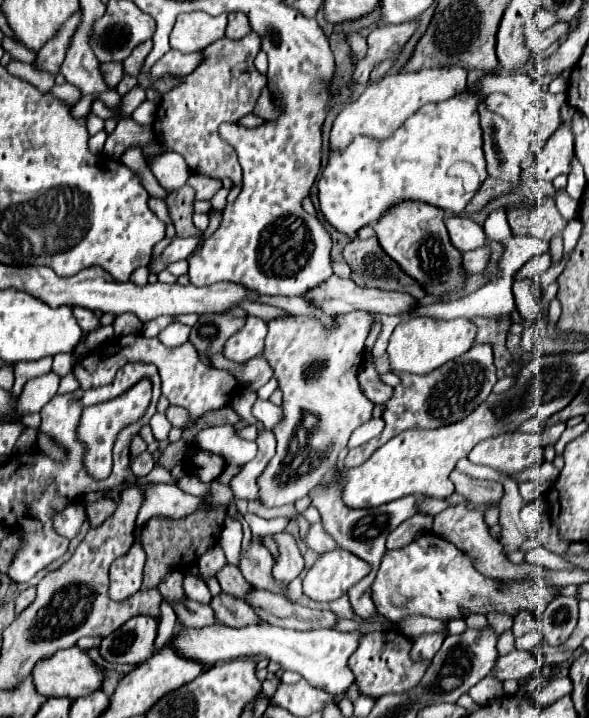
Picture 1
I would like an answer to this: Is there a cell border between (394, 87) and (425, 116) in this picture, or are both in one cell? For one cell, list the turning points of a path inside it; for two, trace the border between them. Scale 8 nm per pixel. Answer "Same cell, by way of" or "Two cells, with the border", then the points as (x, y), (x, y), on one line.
Two cells, with the border (366, 136), (377, 140), (388, 139), (402, 126), (402, 123), (410, 115), (413, 115), (426, 103), (445, 101), (468, 89)

